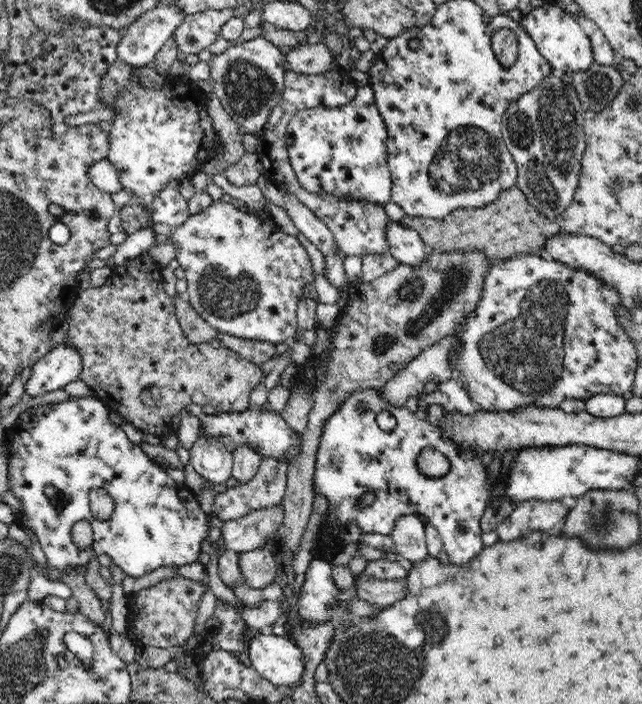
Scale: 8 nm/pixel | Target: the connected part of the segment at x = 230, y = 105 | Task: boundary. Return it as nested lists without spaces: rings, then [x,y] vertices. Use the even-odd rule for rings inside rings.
[[[258,36],[252,40],[232,45],[223,53],[212,56],[209,62],[212,70],[208,82],[212,86],[212,92],[218,95],[224,110],[238,127],[246,130],[247,133],[256,136],[258,139],[268,125],[270,112],[274,107],[282,103],[287,72],[284,53],[285,50],[274,46],[264,37]]]

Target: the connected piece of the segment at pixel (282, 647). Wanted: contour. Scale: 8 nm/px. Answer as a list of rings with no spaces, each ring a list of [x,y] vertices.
[[[256,633],[248,645],[251,666],[276,687],[300,686],[304,674],[302,653],[288,636]]]

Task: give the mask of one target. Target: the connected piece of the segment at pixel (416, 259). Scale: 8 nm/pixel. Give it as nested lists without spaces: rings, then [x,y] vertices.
[[[389,219],[386,239],[389,252],[399,264],[420,266],[426,260],[428,247],[415,230],[404,228],[399,222]]]

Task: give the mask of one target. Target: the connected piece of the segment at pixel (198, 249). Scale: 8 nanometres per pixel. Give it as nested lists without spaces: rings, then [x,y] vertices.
[[[215,201],[206,210],[192,214],[172,231],[176,260],[185,272],[186,297],[196,312],[219,333],[276,345],[298,334],[296,306],[304,288],[313,288],[314,271],[310,256],[294,236],[276,227],[265,211],[250,214],[232,204]]]

